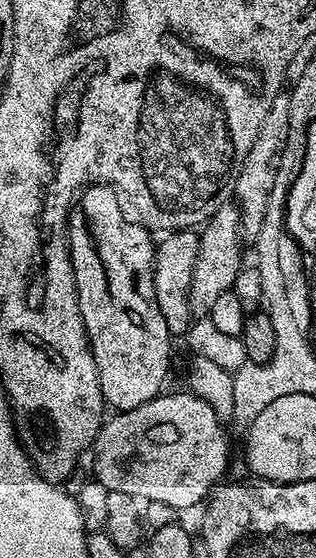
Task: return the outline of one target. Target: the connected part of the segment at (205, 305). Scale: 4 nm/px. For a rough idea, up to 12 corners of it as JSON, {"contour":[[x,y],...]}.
{"contour":[[224,202],[199,230],[191,272],[194,319],[233,290],[241,213]]}

